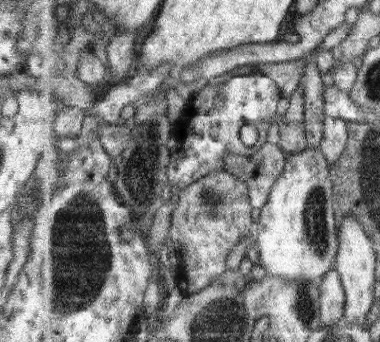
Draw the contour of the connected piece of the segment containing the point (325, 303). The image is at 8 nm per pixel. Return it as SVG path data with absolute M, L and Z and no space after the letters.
M336 268L323 278L322 321L323 325L332 326L347 317L348 294L341 272Z

